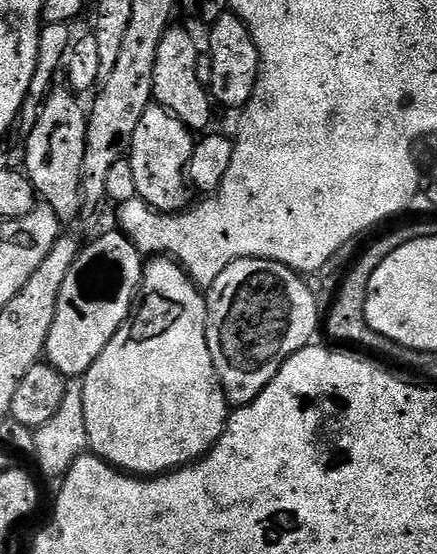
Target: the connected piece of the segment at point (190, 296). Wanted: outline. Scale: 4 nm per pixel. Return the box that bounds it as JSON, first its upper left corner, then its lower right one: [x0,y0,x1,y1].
[83,254,229,478]

